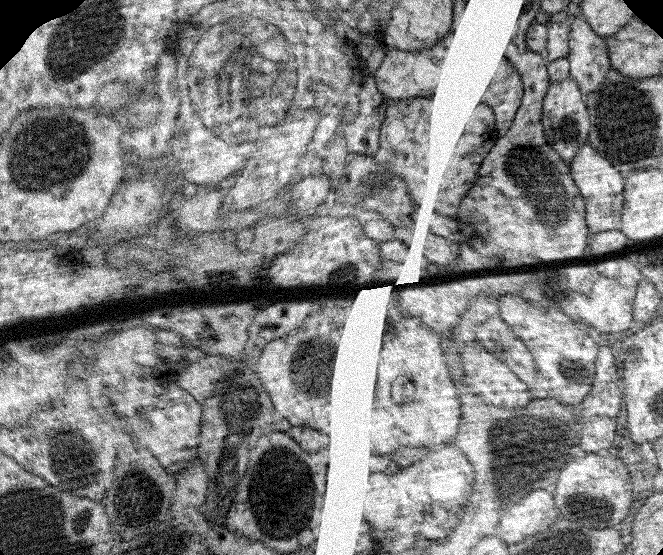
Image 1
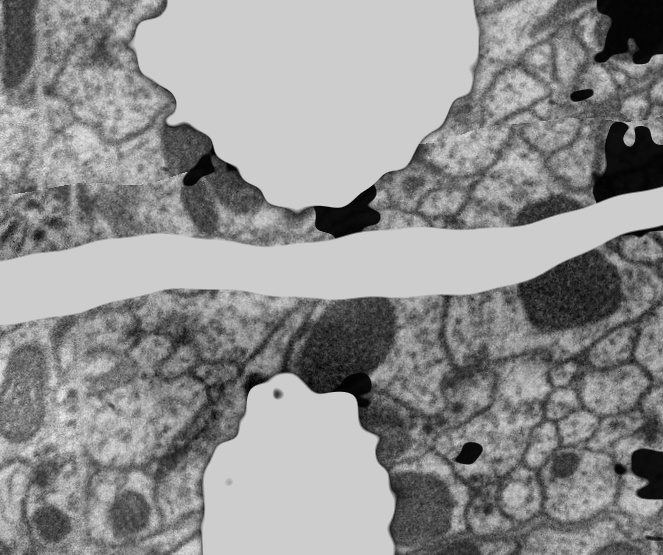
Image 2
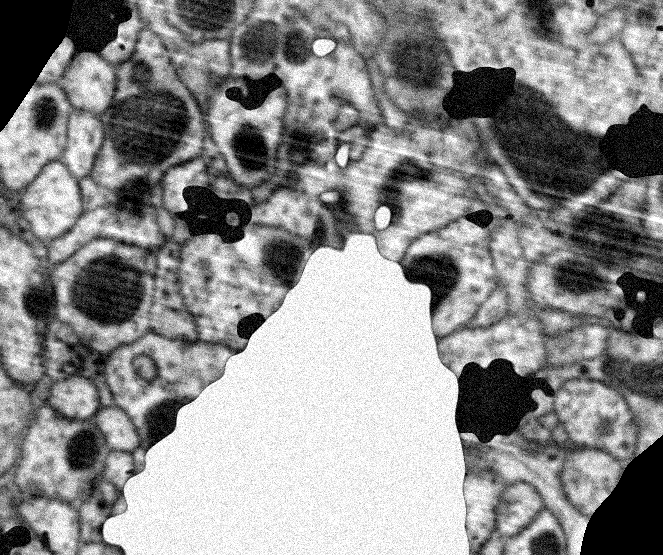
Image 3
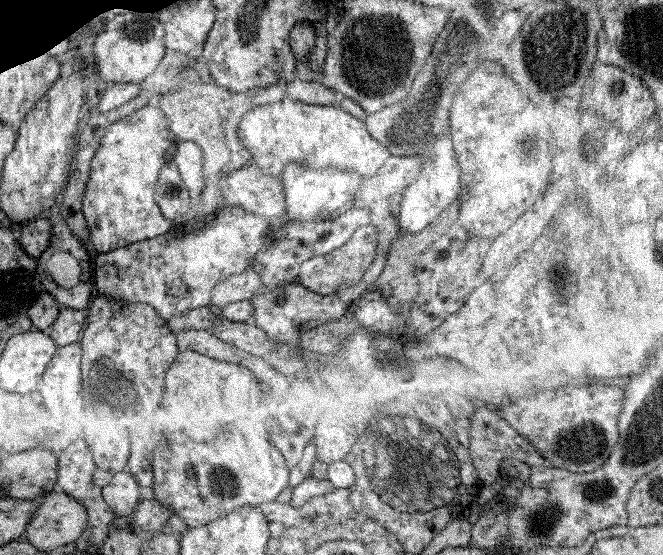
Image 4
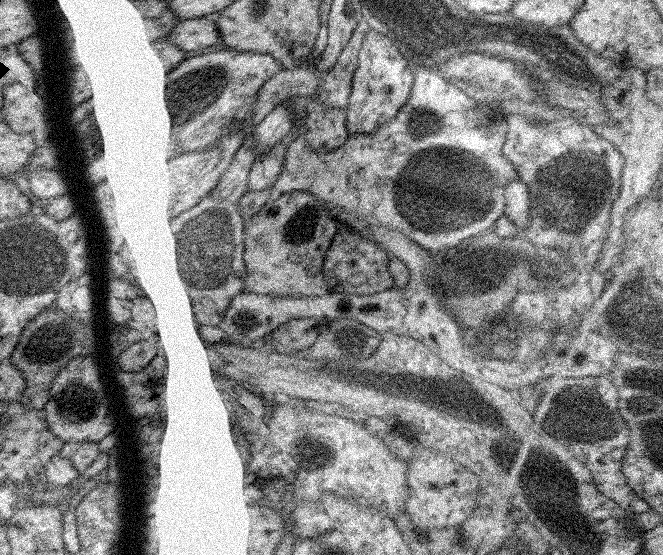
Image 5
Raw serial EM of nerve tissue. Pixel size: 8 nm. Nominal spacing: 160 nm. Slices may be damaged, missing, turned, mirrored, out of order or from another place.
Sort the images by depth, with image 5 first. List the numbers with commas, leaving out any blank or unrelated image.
5, 1, 4, 3, 2

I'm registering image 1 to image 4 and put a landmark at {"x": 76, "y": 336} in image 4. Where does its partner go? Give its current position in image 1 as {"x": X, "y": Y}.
{"x": 593, "y": 239}

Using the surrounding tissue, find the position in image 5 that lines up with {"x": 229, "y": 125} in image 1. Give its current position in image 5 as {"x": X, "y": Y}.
{"x": 245, "y": 442}

